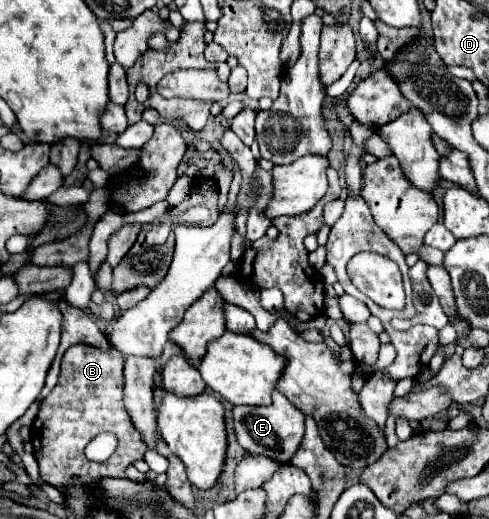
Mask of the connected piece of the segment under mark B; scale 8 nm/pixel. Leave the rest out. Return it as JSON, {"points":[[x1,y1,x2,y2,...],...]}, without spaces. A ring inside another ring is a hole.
{"points":[[71,345,65,351,59,383,39,403,39,413,31,425,31,443,41,479,57,489,69,485,75,475,87,483,101,477,125,477,125,467,143,459,147,447,137,431,133,431,133,423,129,423,123,407,123,357,119,351,97,351,93,345],[103,431,115,433,119,445,105,463,93,463,85,457,83,449]]}

